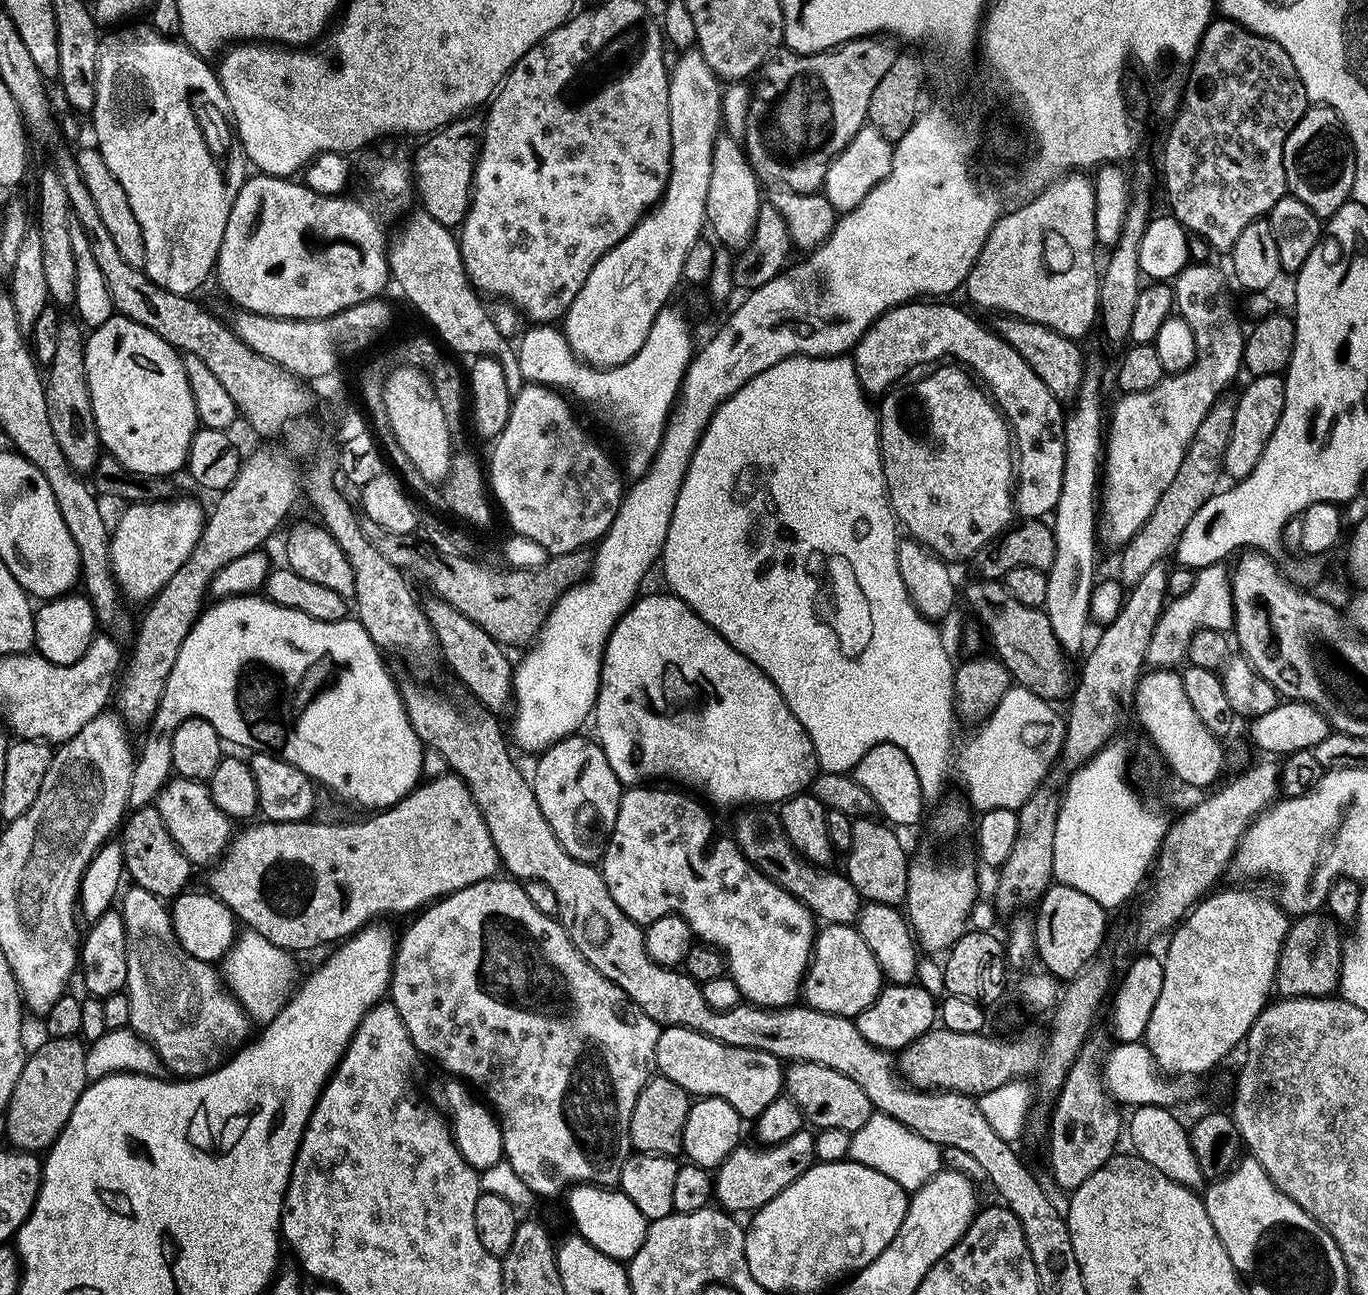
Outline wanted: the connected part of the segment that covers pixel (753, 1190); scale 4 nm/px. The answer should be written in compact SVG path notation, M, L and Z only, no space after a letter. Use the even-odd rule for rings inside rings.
M801 1130L790 1134L786 1142L755 1146L747 1148L741 1146L732 1151L714 1172L714 1200L723 1211L729 1214L736 1212L755 1213L757 1208L773 1200L786 1186L790 1186L806 1170L817 1163L816 1138L808 1130Z

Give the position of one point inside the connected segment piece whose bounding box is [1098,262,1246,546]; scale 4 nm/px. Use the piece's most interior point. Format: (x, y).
(1148, 436)

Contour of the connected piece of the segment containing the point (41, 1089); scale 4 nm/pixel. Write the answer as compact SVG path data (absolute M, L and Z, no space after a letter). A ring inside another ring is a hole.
M57 1036L45 1039L45 1044L40 1044L36 1049L27 1053L22 1074L18 1074L18 1082L14 1086L14 1094L10 1098L6 1109L8 1121L7 1143L16 1150L25 1152L43 1153L52 1147L52 1143L58 1138L58 1134L66 1126L70 1114L74 1114L74 1106L78 1098L82 1098L84 1089L90 1083L88 1074L88 1054L83 1039L76 1036L58 1038Z

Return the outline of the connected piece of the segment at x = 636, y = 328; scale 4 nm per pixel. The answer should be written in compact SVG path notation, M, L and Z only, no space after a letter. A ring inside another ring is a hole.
M688 50L671 69L668 81L672 171L656 207L645 212L626 238L622 238L590 270L590 278L578 290L574 302L562 317L562 331L577 360L594 368L613 368L625 364L646 342L654 318L669 303L672 291L682 284L686 254L702 239L706 228L706 190L710 190L710 170L716 156L716 137L722 132L722 84L706 64L699 50Z

